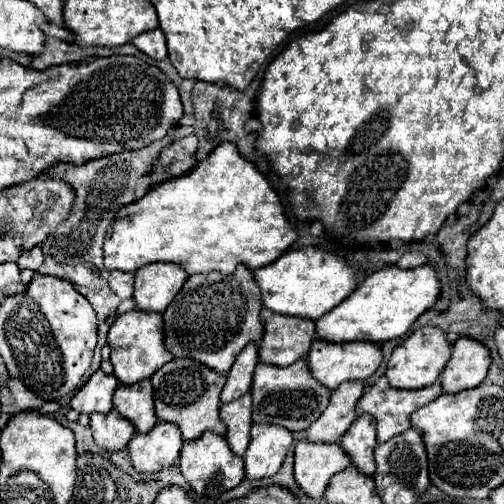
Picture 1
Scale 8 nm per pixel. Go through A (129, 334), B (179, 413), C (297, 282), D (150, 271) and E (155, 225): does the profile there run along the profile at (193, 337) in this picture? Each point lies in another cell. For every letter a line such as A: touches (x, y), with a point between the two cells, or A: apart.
A: touches (163, 338)
B: touches (200, 363)
C: touches (258, 288)
D: touches (175, 296)
E: touches (223, 273)

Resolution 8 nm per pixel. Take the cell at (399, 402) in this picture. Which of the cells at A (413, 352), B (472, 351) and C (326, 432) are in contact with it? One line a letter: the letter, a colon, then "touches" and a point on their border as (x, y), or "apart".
A: touches (408, 390)
B: touches (441, 386)
C: touches (357, 401)

